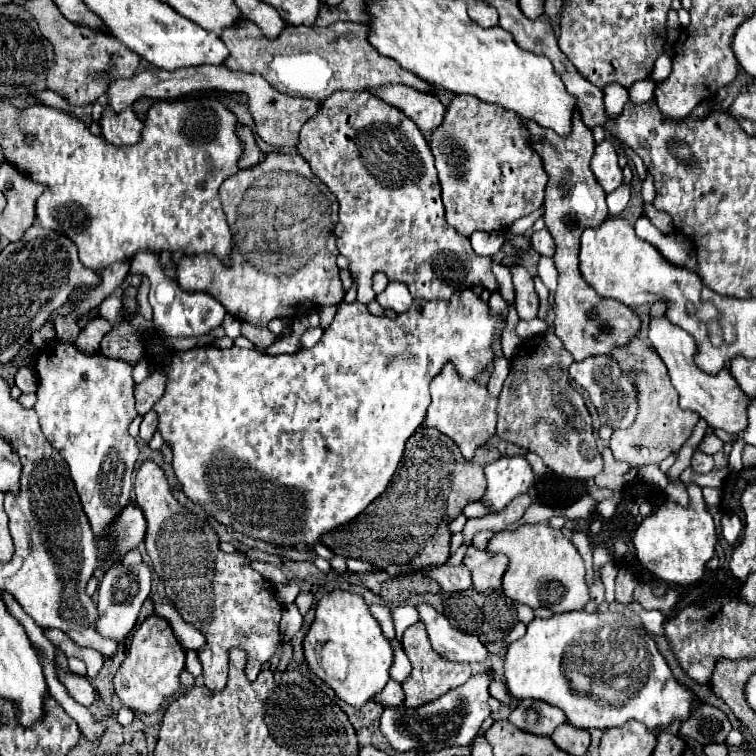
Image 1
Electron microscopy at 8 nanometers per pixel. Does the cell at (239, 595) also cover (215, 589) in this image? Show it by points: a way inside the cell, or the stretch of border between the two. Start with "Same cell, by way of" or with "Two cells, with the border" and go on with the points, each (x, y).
Same cell, by way of (227, 594)

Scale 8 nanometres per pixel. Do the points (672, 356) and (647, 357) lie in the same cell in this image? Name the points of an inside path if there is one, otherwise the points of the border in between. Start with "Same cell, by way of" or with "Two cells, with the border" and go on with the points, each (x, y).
Two cells, with the border (652, 347), (665, 363), (672, 385), (678, 392), (679, 406), (685, 410), (697, 412), (700, 418)

